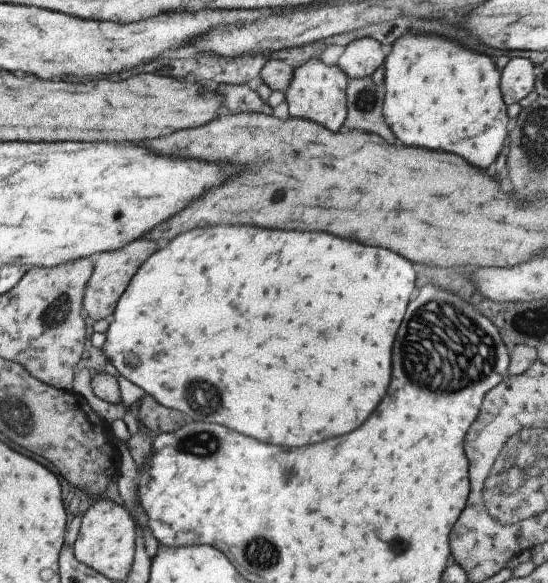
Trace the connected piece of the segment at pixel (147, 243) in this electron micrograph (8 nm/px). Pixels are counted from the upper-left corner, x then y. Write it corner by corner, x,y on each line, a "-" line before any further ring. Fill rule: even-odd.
137,240
131,242
129,246
117,250
117,252
103,252
97,256
93,276
89,279
82,302
83,313
90,316
93,320
107,319
115,312
115,305
125,288
129,286
131,278
135,276
135,272
139,270
139,266
153,254
159,250
159,244
155,240

